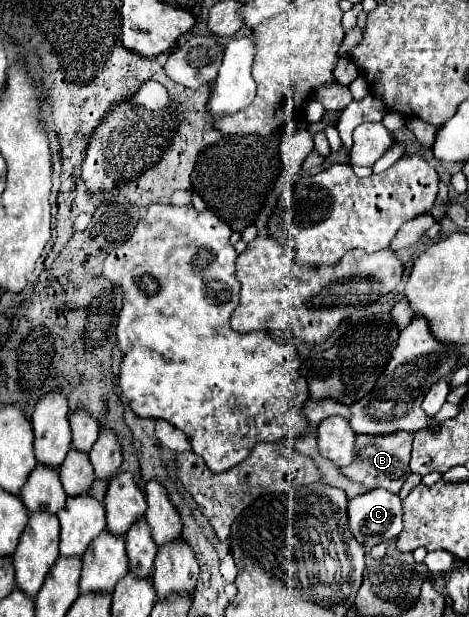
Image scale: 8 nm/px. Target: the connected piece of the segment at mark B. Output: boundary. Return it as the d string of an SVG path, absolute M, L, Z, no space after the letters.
M398 431L390 435L358 435L356 437L356 461L348 467L342 467L340 471L352 479L358 481L370 489L384 487L392 493L400 493L404 479L408 477L410 469L410 449L412 449L412 433Z

